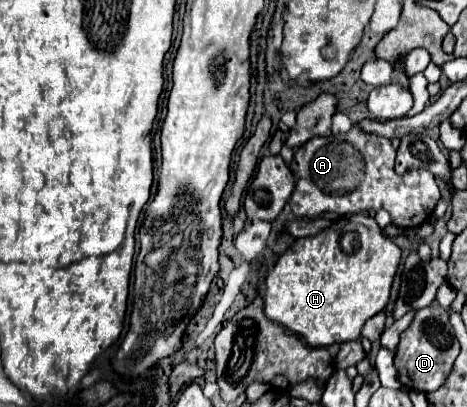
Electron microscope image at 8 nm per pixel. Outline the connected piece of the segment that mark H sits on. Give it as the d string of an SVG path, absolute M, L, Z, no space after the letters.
M354 214L350 218L342 218L332 224L328 230L298 238L292 248L288 248L272 268L266 278L266 294L264 294L264 314L290 328L294 334L306 340L306 344L314 348L330 346L330 344L344 344L344 342L358 342L362 326L368 318L378 314L390 300L392 280L400 266L402 250L382 234L380 226L374 218L364 214Z

